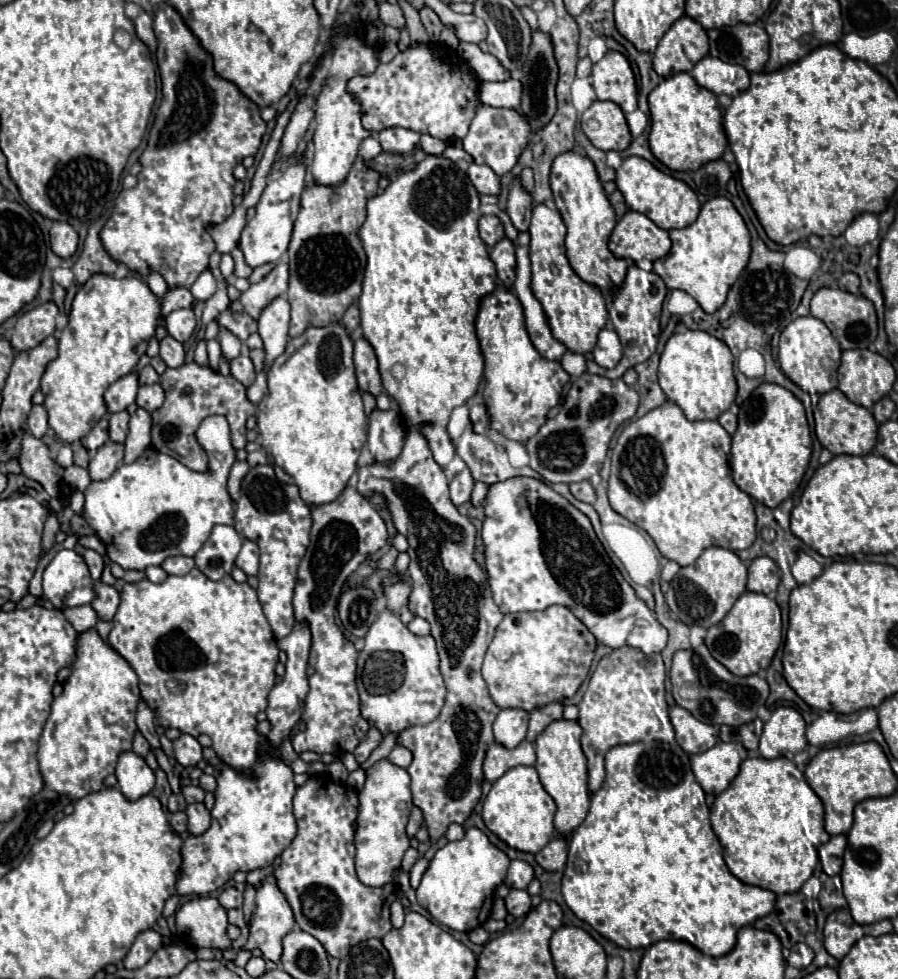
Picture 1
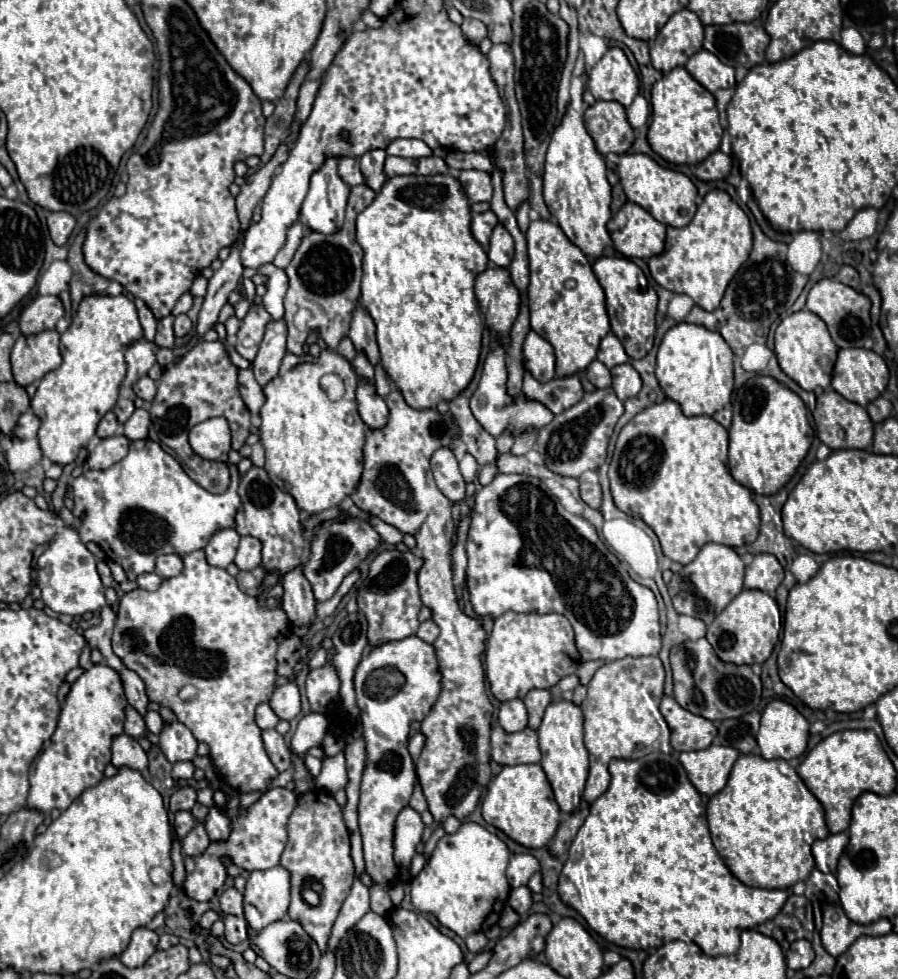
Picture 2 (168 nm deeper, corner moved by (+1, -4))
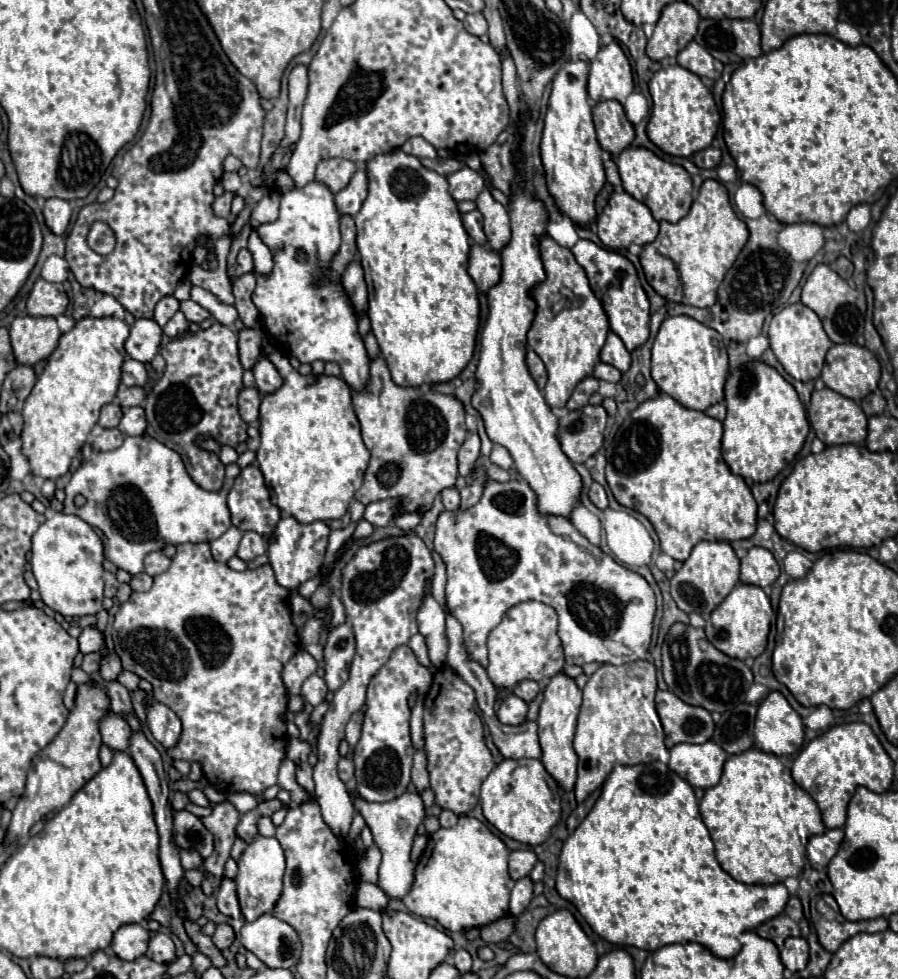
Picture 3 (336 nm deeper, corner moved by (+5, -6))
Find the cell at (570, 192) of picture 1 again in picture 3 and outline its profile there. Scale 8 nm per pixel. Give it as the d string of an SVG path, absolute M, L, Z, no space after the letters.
M568 60L564 62L562 70L554 74L552 92L548 98L548 110L544 118L542 144L540 144L548 190L556 198L560 212L580 226L590 224L590 220L596 216L594 198L606 182L600 158L602 148L594 132L592 106L588 104L586 84L588 84L586 60Z

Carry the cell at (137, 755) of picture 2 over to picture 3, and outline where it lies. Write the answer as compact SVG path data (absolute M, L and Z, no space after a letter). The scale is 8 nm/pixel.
M104 714L100 720L100 736L102 742L112 748L112 750L126 750L128 748L128 740L130 740L130 726L128 722L120 716L120 714Z

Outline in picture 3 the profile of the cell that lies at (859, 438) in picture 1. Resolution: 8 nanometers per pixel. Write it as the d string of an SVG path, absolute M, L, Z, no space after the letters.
M830 388L812 392L812 402L806 408L806 414L816 436L826 446L862 444L866 440L868 430L862 408Z

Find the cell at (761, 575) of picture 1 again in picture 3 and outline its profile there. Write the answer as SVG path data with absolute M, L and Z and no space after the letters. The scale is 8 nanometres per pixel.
M754 546L742 558L742 568L740 568L742 582L752 582L754 586L766 588L778 578L778 574L780 574L780 566L766 548Z

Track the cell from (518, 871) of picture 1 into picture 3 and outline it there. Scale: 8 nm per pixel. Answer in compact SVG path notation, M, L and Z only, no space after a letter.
M514 850L514 852L510 854L510 862L508 862L508 866L510 866L510 876L512 876L514 880L528 876L530 870L534 868L536 860L538 860L538 858L536 858L536 854L534 854L532 850Z

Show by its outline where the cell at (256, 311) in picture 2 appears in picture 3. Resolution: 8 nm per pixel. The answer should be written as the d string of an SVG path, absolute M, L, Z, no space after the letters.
M252 328L240 330L238 332L238 348L240 348L240 362L242 362L244 370L250 370L260 358L262 330L252 330Z

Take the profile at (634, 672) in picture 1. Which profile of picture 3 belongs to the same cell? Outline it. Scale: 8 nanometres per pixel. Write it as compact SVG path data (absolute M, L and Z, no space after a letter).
M636 660L622 666L602 664L584 686L584 702L578 714L578 728L574 738L574 750L578 754L578 778L574 786L575 798L584 802L596 788L612 772L614 764L648 764L648 762L661 761L668 763L670 752L665 745L665 733L660 718L654 708L654 694L656 694L656 668L648 660Z

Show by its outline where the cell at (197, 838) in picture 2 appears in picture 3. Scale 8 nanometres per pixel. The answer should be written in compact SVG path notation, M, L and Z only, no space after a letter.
M180 850L180 860L184 870L194 870L202 866L202 856L196 850Z

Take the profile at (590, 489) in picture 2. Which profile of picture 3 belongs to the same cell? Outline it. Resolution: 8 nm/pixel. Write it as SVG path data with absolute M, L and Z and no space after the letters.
M594 482L594 484L590 486L588 496L590 496L590 500L592 500L592 504L594 504L596 508L600 508L600 510L606 510L606 508L608 508L606 492L604 492L604 488L602 488L598 482Z

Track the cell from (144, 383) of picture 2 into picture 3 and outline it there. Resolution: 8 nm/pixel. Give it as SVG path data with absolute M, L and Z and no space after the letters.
M126 358L122 364L122 384L124 386L144 386L148 380L146 368L142 362Z

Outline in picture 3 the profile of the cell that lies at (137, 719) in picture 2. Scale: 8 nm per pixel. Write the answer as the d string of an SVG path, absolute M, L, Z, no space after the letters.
M118 680L106 682L104 686L106 686L106 692L110 696L110 710L116 712L116 714L120 714L120 716L126 716L132 710L130 692Z

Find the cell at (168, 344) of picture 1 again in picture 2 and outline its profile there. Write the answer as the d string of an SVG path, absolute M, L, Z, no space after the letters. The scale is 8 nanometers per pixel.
M166 316L166 318L158 320L158 332L156 332L156 340L154 340L154 344L158 348L176 348L172 322L174 322L174 316Z

